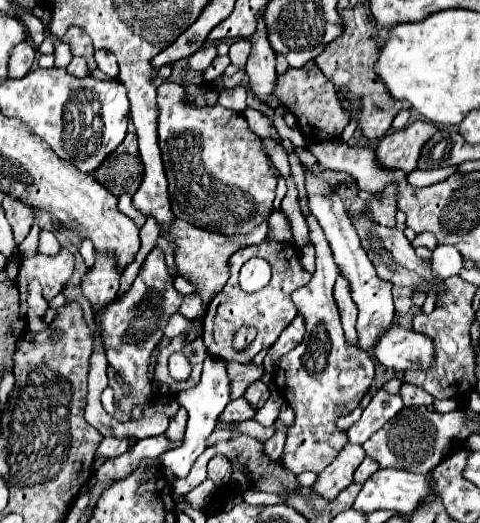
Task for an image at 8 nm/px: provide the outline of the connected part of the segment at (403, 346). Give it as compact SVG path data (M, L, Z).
M391 326L375 344L375 356L381 364L395 372L425 370L433 366L433 340L411 328Z

